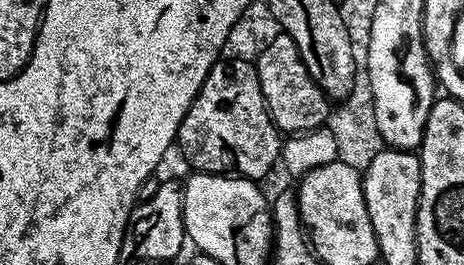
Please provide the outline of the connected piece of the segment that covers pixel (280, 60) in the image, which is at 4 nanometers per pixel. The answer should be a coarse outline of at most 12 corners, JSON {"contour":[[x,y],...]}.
{"contour":[[279,33],[254,61],[276,129],[301,136],[330,99],[294,40]]}

